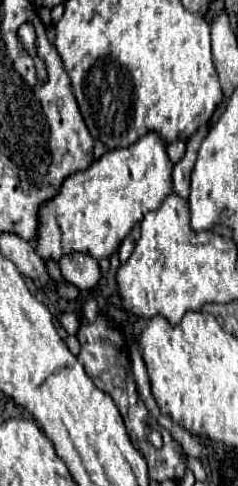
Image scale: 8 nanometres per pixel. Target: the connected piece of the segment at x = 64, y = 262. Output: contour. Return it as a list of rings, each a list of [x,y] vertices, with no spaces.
[[[64,254],[64,258],[60,258],[58,264],[66,282],[78,286],[80,290],[92,290],[102,278],[98,260],[94,260],[88,254]]]

